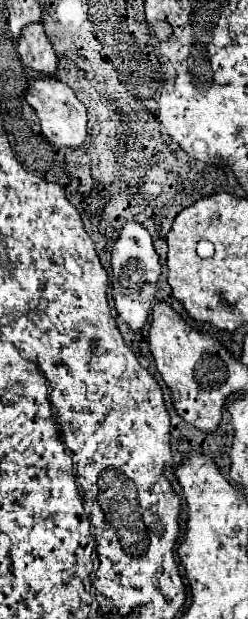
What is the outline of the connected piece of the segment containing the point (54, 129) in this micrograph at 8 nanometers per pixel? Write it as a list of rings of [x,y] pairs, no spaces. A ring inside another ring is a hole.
[[[40,76],[26,90],[26,100],[34,108],[34,112],[38,114],[42,132],[52,144],[68,146],[68,148],[76,148],[76,146],[84,144],[84,140],[86,140],[86,108],[74,96],[70,86],[66,86],[64,82],[60,82],[56,78]],[[60,140],[62,140],[62,144],[60,144]]]

